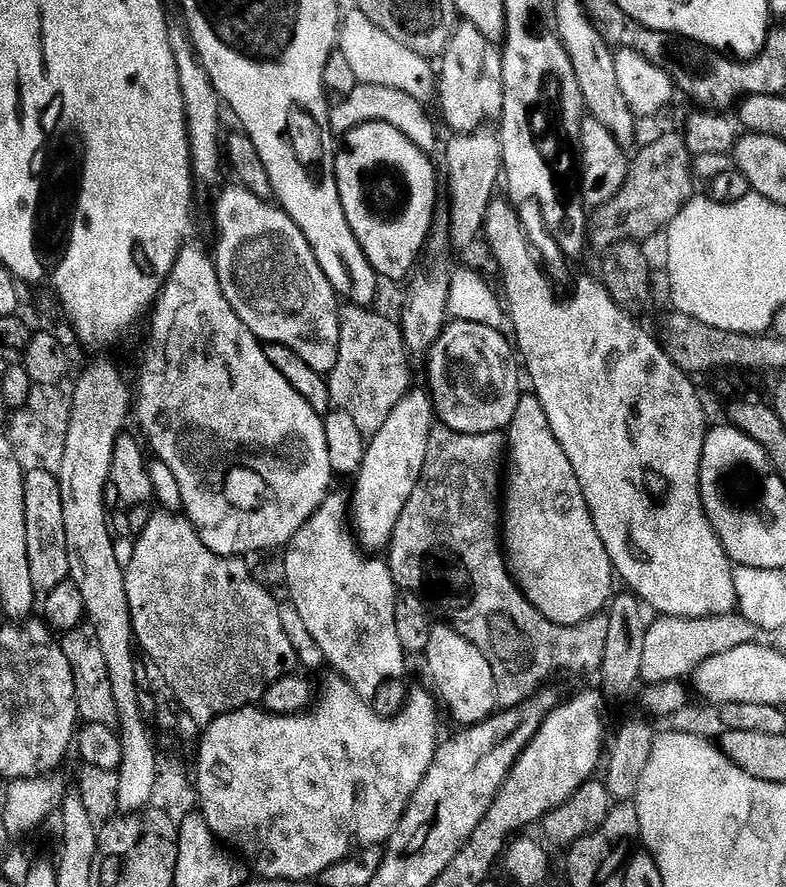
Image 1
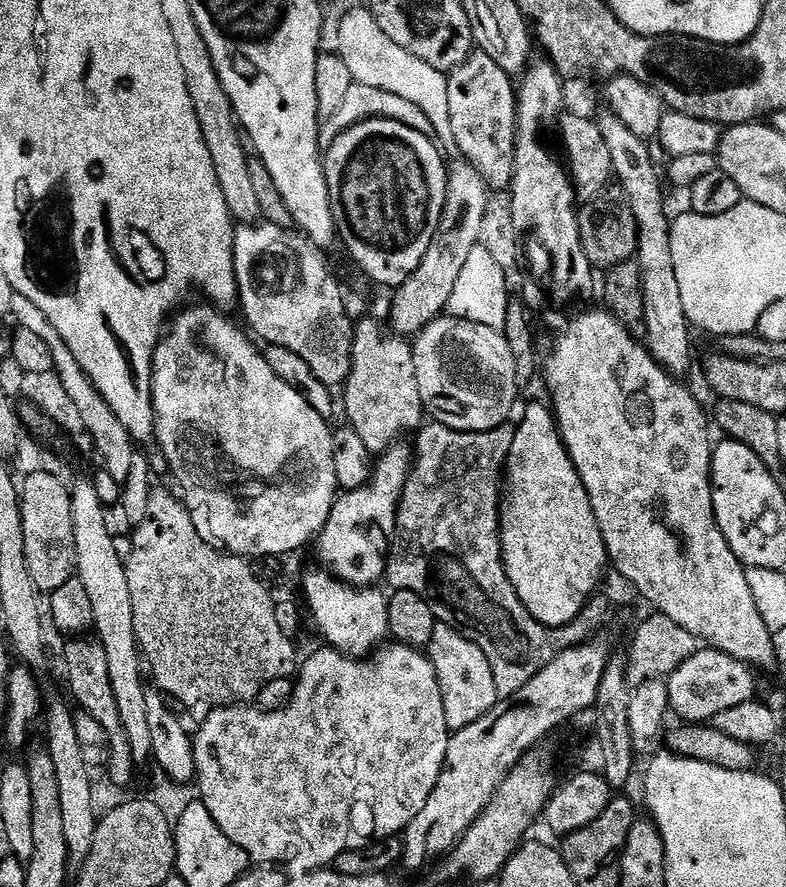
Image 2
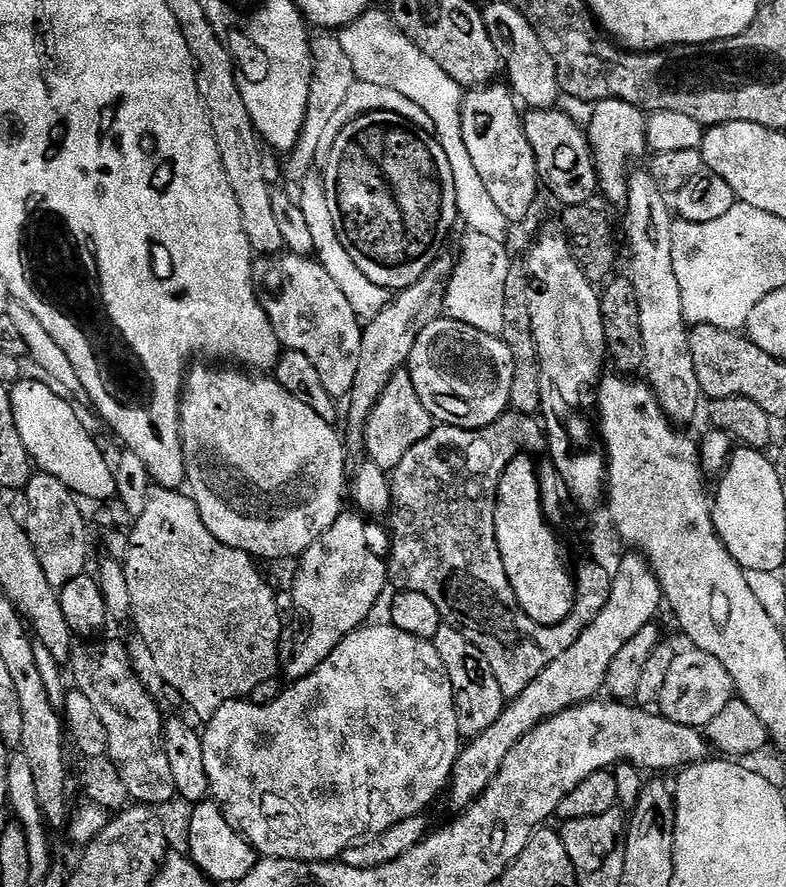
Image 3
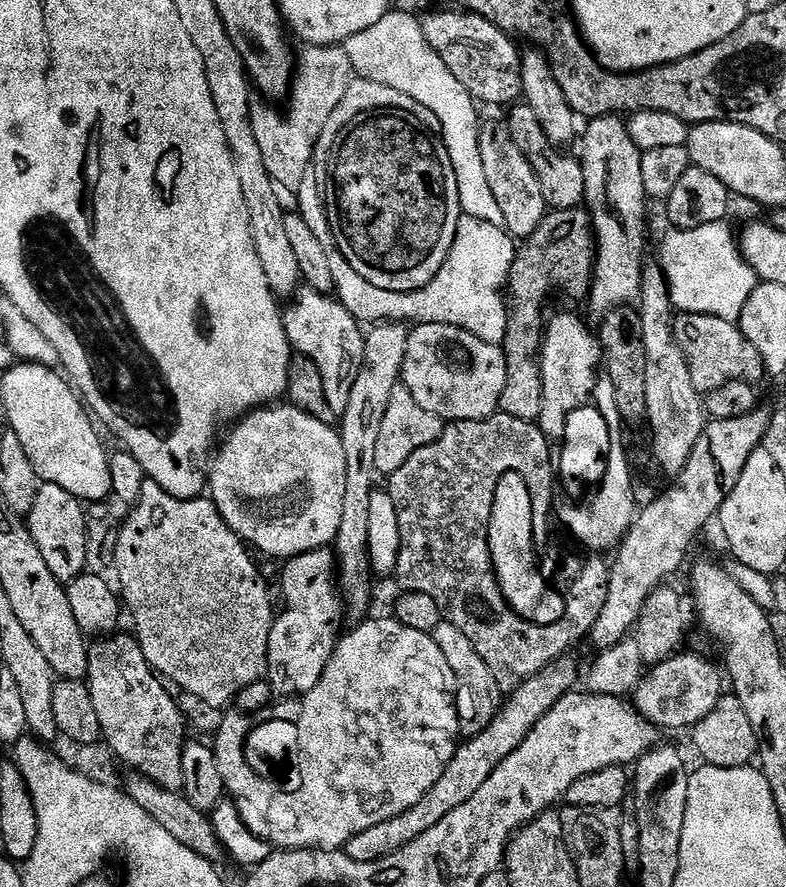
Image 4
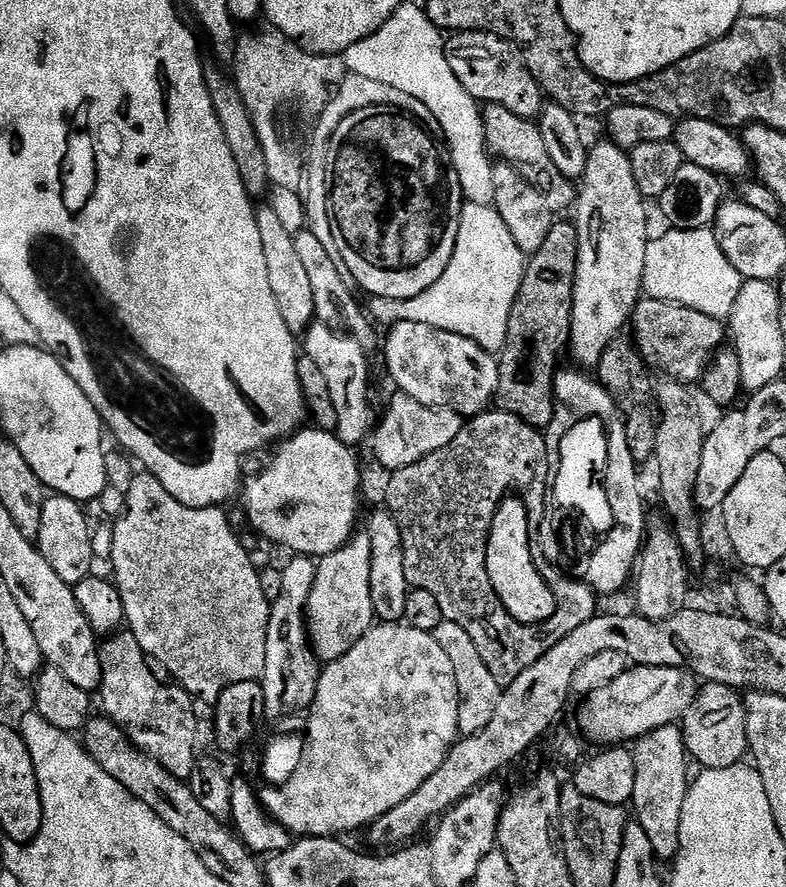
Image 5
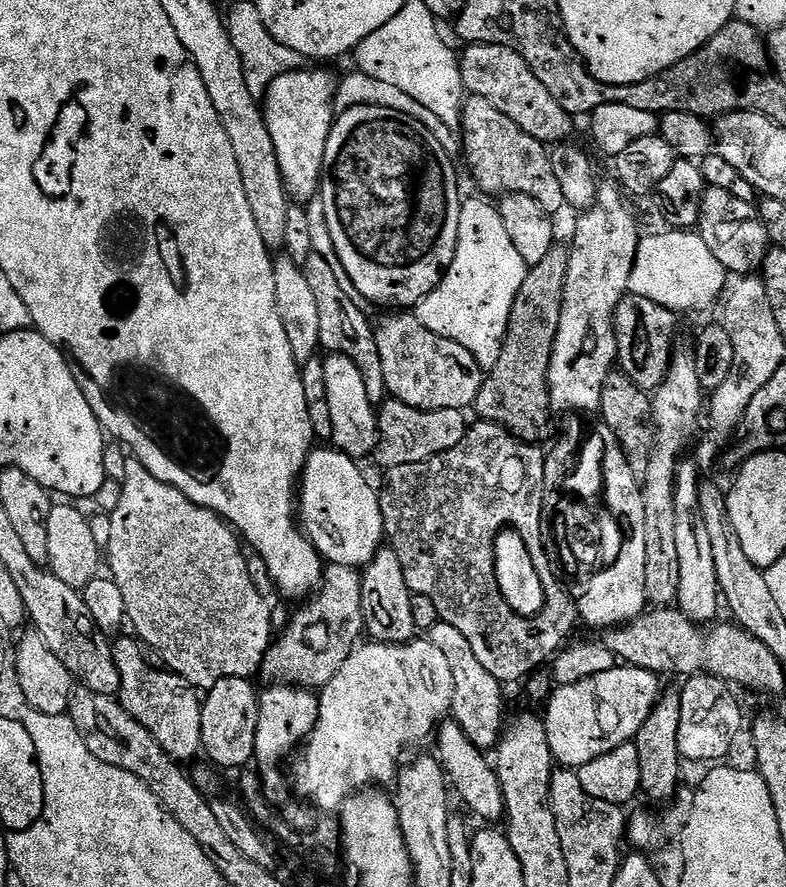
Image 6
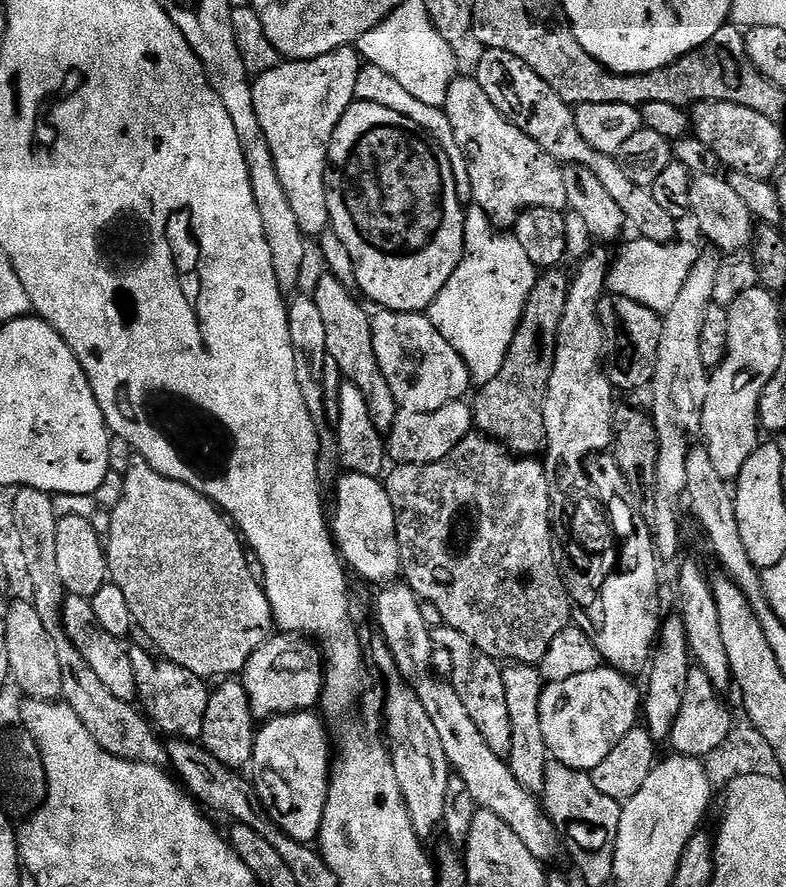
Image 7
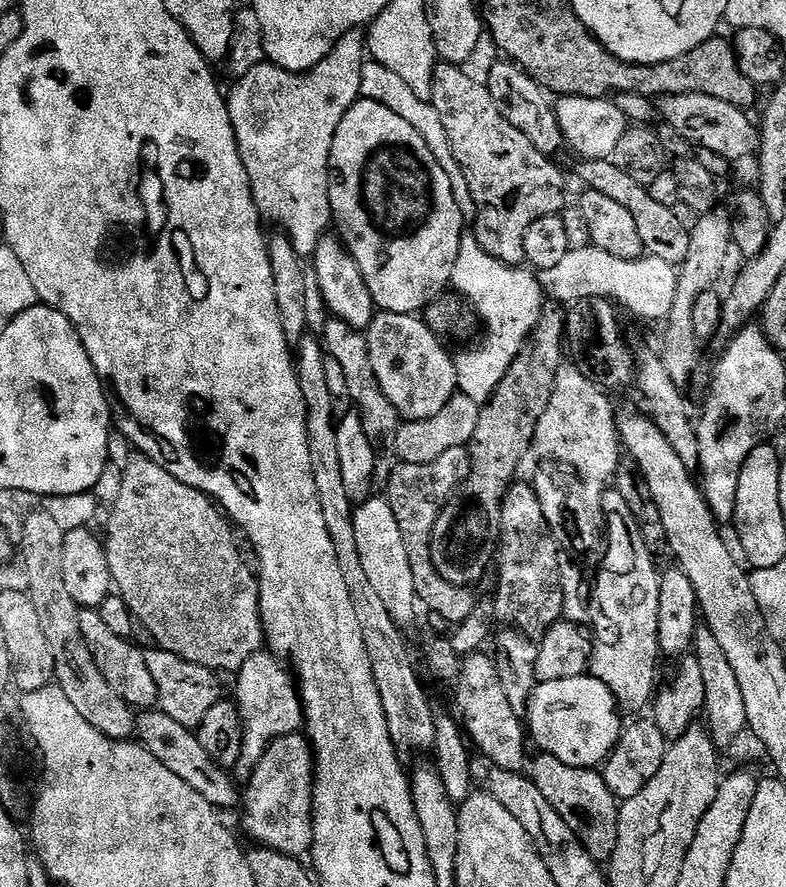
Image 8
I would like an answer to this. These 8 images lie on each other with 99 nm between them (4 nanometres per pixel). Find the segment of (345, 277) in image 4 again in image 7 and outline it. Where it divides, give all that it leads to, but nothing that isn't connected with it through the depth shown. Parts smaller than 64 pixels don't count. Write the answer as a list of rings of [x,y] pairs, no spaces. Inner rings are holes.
[[[475,206],[464,217],[464,256],[450,282],[442,286],[438,298],[426,309],[428,321],[458,350],[472,376],[472,384],[491,382],[502,370],[510,342],[518,330],[522,310],[534,290],[538,270],[515,235],[495,228],[488,215]]]

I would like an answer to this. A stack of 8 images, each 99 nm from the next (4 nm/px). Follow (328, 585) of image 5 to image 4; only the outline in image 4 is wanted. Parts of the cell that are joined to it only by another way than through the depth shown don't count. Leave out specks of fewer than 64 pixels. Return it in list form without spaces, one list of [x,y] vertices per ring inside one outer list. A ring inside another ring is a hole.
[[[387,323],[375,325],[365,335],[362,370],[358,370],[358,379],[354,382],[354,387],[350,393],[350,402],[347,404],[343,416],[339,417],[338,420],[342,450],[346,453],[346,498],[342,498],[342,523],[338,525],[334,551],[338,565],[338,591],[346,605],[347,619],[352,619],[352,622],[363,621],[369,615],[368,603],[372,600],[374,573],[368,557],[368,543],[370,542],[370,498],[378,488],[378,484],[376,484],[378,473],[374,458],[378,447],[378,433],[382,430],[382,418],[386,418],[386,406],[390,406],[390,394],[394,394],[396,387],[402,383],[409,331],[409,325]]]

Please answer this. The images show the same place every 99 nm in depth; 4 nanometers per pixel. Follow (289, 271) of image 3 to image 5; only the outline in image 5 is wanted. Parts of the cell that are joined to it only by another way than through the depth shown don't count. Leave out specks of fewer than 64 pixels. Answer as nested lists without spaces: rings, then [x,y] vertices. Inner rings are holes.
[[[316,322],[302,336],[303,355],[314,358],[318,362],[318,370],[326,377],[326,382],[330,382],[330,399],[334,402],[334,410],[338,413],[338,426],[334,435],[339,440],[349,446],[357,446],[369,439],[374,428],[374,416],[372,420],[372,404],[368,401],[368,360],[369,353],[362,350],[362,346],[353,336],[345,334],[343,331],[328,328],[325,324]]]

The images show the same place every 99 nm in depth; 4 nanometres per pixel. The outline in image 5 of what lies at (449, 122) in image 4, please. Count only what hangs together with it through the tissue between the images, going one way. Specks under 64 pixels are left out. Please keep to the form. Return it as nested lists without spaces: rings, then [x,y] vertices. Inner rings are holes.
[[[401,3],[398,10],[374,34],[362,38],[362,42],[354,42],[342,53],[348,72],[359,74],[361,78],[370,78],[374,82],[383,82],[385,86],[394,86],[394,90],[403,90],[410,98],[418,98],[434,118],[438,118],[438,126],[442,136],[448,139],[446,151],[452,157],[452,168],[458,174],[460,191],[463,199],[478,206],[492,205],[494,202],[494,174],[492,173],[493,157],[488,151],[486,134],[484,133],[484,114],[481,105],[454,78],[454,70],[450,70],[450,62],[446,62],[444,42],[446,36],[430,22],[427,11],[416,4]]]

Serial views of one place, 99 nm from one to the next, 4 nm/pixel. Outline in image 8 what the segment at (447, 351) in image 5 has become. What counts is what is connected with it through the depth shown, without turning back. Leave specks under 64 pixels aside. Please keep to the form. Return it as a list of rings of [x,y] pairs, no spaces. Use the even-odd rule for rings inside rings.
[[[332,234],[324,235],[324,237],[322,238],[322,242],[318,242],[318,250],[316,251],[315,256],[311,257],[310,264],[311,264],[311,267],[314,269],[315,274],[317,276],[318,286],[321,287],[322,298],[325,300],[325,306],[328,312],[331,313],[331,315],[335,317],[335,319],[341,320],[342,322],[346,322],[351,328],[355,328],[357,330],[367,330],[366,335],[367,335],[368,343],[369,343],[368,349],[370,350],[370,366],[374,366],[374,378],[378,380],[378,386],[382,388],[382,394],[386,394],[386,398],[390,398],[390,402],[394,406],[394,410],[398,410],[400,412],[401,417],[403,417],[405,421],[421,420],[422,418],[434,418],[434,414],[438,414],[438,410],[442,410],[442,406],[444,406],[446,402],[448,402],[452,396],[457,395],[457,392],[458,392],[458,389],[456,386],[456,362],[455,362],[453,353],[451,351],[448,353],[447,350],[444,349],[445,341],[441,339],[441,337],[437,336],[436,333],[431,332],[430,329],[428,329],[428,325],[424,323],[423,319],[417,318],[415,315],[407,316],[406,314],[394,314],[393,312],[380,312],[379,315],[377,315],[378,309],[376,307],[376,303],[374,302],[374,298],[370,294],[370,290],[366,286],[366,278],[362,274],[362,270],[358,270],[358,262],[354,262],[354,258],[351,256],[351,254],[348,253],[347,248],[344,247],[343,243],[341,243],[341,241],[337,239],[335,235],[332,235]],[[374,314],[377,315],[378,317],[376,320],[376,328],[372,328],[369,330],[368,327],[370,327],[372,324],[372,315]]]

